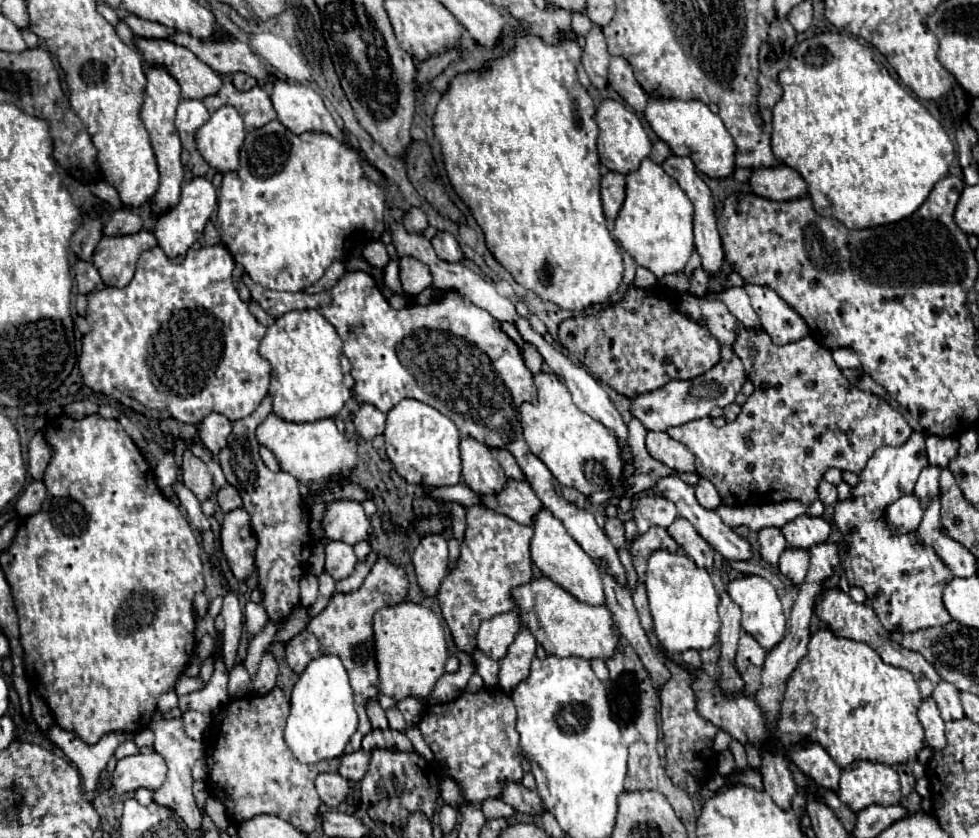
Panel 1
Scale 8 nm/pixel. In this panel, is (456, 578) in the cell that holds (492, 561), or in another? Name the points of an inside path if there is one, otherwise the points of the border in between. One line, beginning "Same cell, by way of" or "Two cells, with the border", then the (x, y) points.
Same cell, by way of (484, 569), (480, 578)

